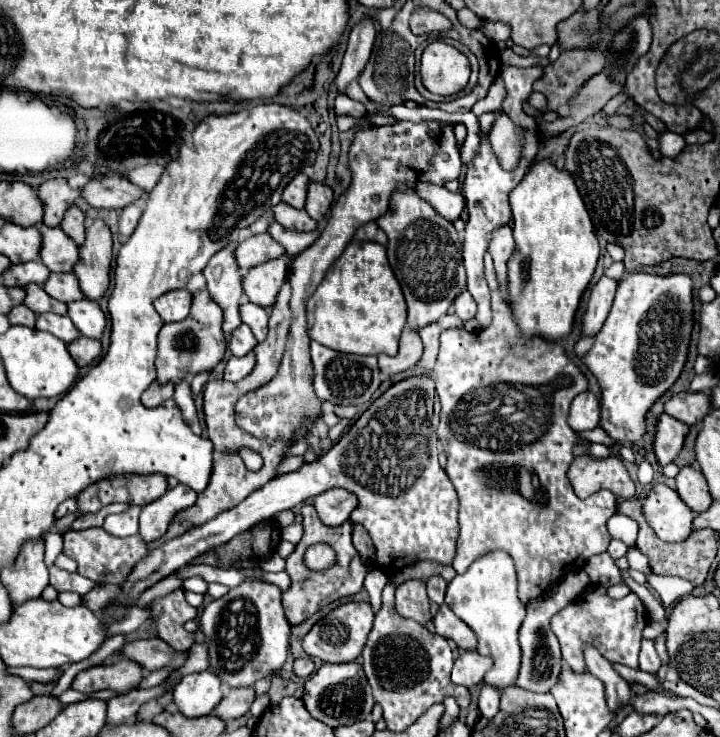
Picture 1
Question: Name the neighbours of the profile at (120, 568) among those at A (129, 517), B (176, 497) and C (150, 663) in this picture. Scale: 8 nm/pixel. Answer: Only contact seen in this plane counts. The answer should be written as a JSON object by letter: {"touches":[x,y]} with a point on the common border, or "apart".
{"A":{"touches":[115,535]},"B":{"touches":[142,539]},"C":"apart"}

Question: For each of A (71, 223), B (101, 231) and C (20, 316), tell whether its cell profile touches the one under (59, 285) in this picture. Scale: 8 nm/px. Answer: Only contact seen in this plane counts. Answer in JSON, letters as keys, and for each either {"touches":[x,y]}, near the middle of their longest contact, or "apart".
{"A":"apart","B":{"touches":[78,284]},"C":"apart"}

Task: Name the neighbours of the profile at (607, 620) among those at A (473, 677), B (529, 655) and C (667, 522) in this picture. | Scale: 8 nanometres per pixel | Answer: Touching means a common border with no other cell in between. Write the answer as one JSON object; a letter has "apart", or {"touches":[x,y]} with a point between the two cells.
{"A":"apart","B":{"touches":[561,610]},"C":"apart"}

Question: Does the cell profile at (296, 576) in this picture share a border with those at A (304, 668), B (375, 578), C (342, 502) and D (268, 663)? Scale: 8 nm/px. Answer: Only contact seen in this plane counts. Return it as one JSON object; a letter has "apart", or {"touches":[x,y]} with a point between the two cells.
{"A":"apart","B":{"touches":[364,578]},"C":{"touches":[323,522]},"D":{"touches":[284,610]}}

